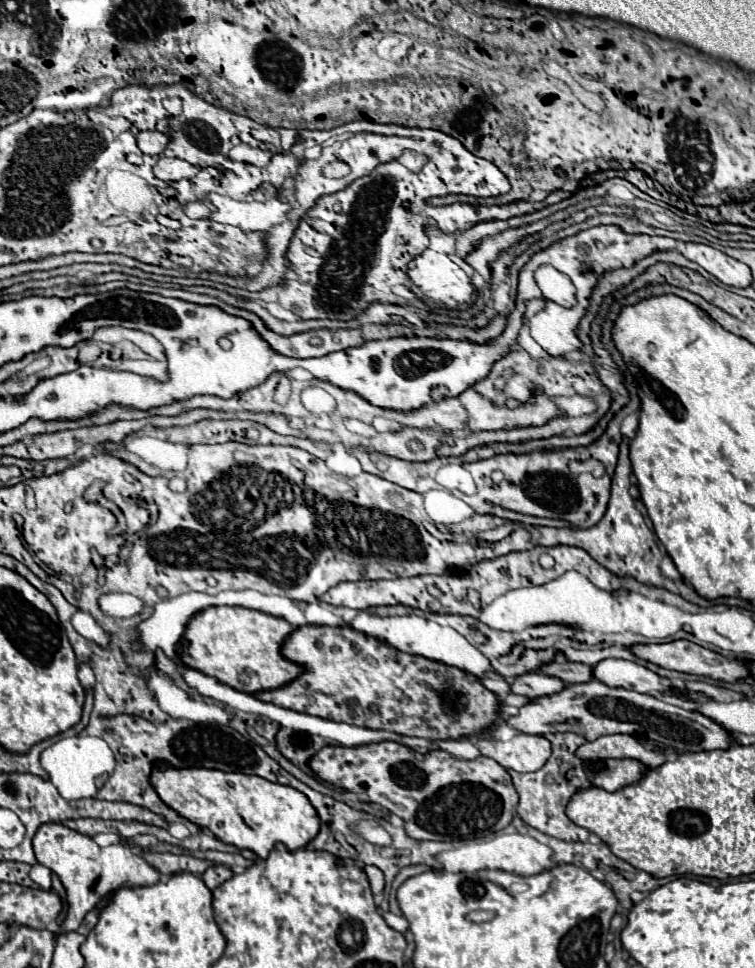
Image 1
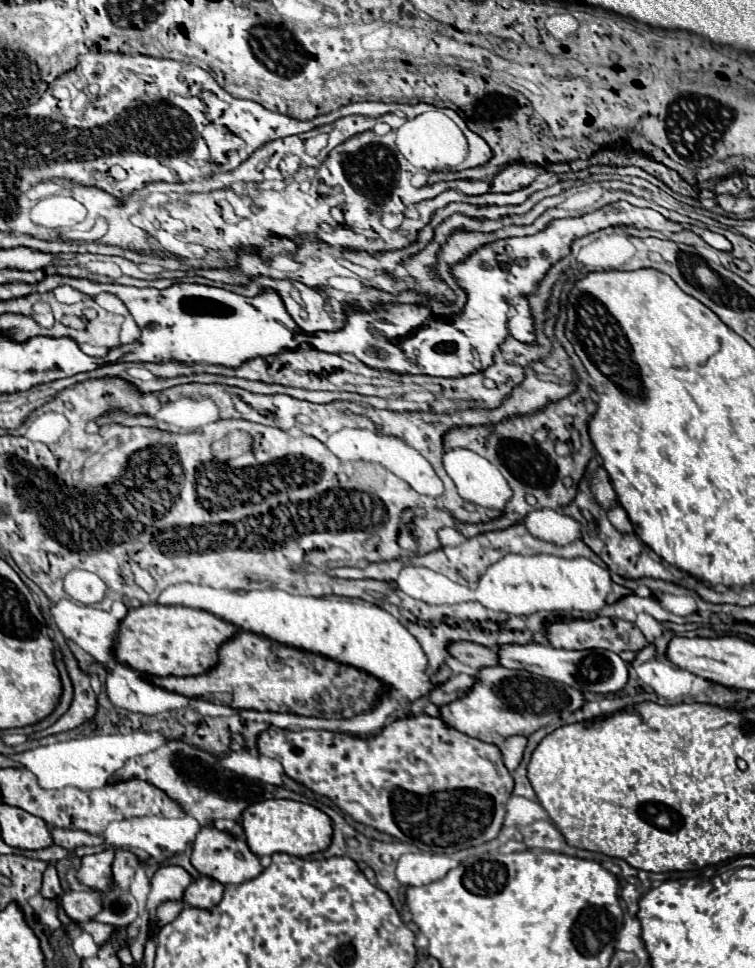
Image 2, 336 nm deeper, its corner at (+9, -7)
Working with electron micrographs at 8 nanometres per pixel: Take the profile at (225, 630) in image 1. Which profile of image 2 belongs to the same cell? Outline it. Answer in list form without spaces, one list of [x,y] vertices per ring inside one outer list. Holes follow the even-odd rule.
[[[142,604],[130,608],[118,626],[114,656],[120,664],[142,674],[154,676],[198,676],[210,670],[218,660],[218,648],[232,638],[238,628],[216,618],[206,610],[186,606]]]

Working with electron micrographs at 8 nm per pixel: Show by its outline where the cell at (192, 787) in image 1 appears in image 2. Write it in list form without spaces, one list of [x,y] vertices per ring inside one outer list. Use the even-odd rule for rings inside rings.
[[[264,800],[250,806],[244,812],[242,826],[246,832],[246,842],[256,856],[272,856],[276,852],[284,852],[290,856],[308,856],[314,852],[322,852],[332,842],[332,820],[318,808],[294,800]]]

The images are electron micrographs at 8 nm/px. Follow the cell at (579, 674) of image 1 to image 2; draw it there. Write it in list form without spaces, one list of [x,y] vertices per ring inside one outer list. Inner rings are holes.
[[[450,642],[448,646],[450,656],[454,656],[458,662],[466,664],[472,670],[480,670],[486,666],[496,666],[496,652],[492,648],[480,646],[476,642]]]

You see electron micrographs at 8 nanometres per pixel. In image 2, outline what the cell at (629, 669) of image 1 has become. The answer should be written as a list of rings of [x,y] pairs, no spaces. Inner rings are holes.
[[[506,644],[496,648],[500,666],[528,670],[532,674],[562,682],[566,686],[574,686],[576,690],[596,692],[596,694],[610,694],[624,688],[628,680],[628,666],[626,662],[610,650],[562,650],[550,644]]]

